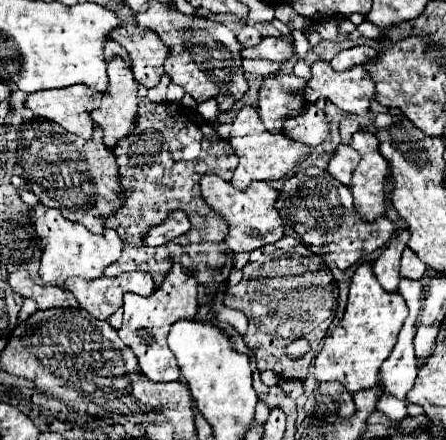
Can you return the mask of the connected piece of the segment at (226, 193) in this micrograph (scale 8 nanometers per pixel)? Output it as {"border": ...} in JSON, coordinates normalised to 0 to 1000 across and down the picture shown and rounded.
{"border":[[[464,395],[464,400],[455,400],[446,423],[451,423],[455,455],[487,486],[496,486],[504,495],[504,505],[513,509],[513,532],[504,541],[504,555],[522,573],[563,573],[594,555],[612,555],[635,536],[635,500],[630,500],[626,482],[612,473],[612,459],[626,450],[626,436],[612,432],[599,414],[576,409],[572,418],[563,418],[563,427],[531,432],[518,414],[504,414],[491,400]]]}

